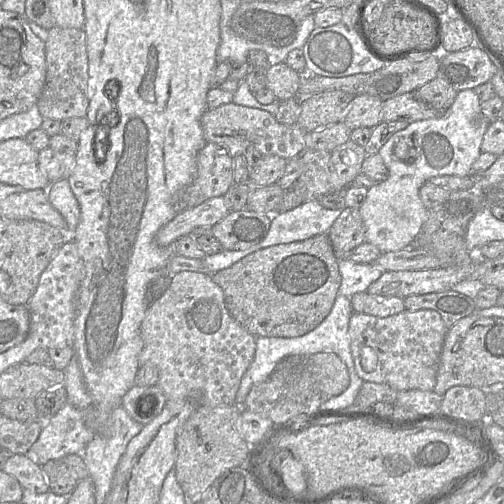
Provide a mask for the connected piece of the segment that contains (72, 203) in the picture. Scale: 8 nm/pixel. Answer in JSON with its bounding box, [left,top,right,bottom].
[47,180,80,231]

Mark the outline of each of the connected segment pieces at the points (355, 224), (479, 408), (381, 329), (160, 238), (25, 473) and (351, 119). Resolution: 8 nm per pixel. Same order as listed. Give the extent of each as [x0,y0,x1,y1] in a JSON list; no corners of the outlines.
[[326,207,365,259],[440,386,486,421],[348,310,447,392],[156,196,230,247],[1,454,50,494],[343,94,382,130]]

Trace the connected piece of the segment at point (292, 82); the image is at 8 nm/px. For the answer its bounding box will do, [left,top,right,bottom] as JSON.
[266,63,302,101]

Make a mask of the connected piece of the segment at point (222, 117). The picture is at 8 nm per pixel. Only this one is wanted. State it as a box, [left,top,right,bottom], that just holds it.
[201,103,307,167]

